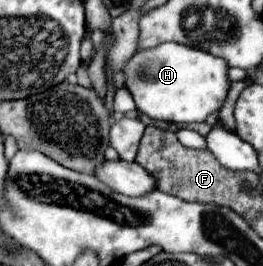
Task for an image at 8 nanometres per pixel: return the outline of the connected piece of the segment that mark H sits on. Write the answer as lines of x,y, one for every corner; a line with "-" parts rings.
162,43
154,49
136,51
126,65
122,65
124,87
136,101
136,109
154,121
166,123
196,123
222,107
230,81
224,59
206,51
192,49
180,43

